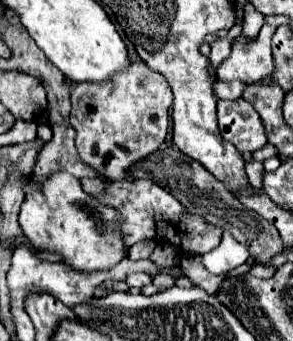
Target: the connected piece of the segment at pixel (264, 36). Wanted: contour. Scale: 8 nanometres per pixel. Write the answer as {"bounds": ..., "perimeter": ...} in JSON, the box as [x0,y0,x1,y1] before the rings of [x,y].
{"bounds":[217,25,275,83],"perimeter":[[[263,25],[255,39],[247,39],[239,35],[233,39],[231,55],[217,67],[219,81],[233,81],[243,79],[247,83],[261,81],[273,71],[273,55],[271,37],[275,27]]]}

